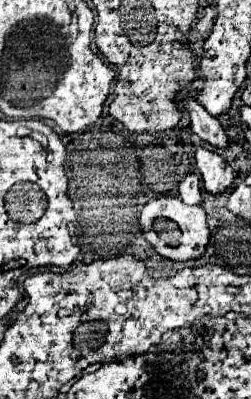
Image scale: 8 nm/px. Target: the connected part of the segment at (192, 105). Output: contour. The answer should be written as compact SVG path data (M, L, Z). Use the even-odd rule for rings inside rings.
M186 98L184 106L190 114L190 126L192 126L194 134L198 134L204 142L212 144L214 148L228 146L228 136L226 136L222 124L214 116L210 116L194 98Z

